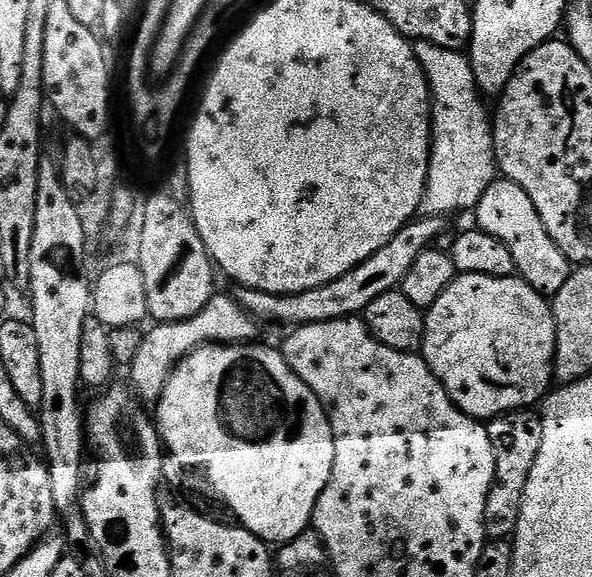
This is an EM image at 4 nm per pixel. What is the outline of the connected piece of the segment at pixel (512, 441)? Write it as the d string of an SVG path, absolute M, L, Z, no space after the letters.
M534 410L507 412L505 416L496 416L489 421L486 429L496 454L496 474L488 490L488 502L484 506L484 526L491 541L502 542L513 537L518 525L524 486L528 486L528 474L532 474L536 454L540 454L542 417Z

